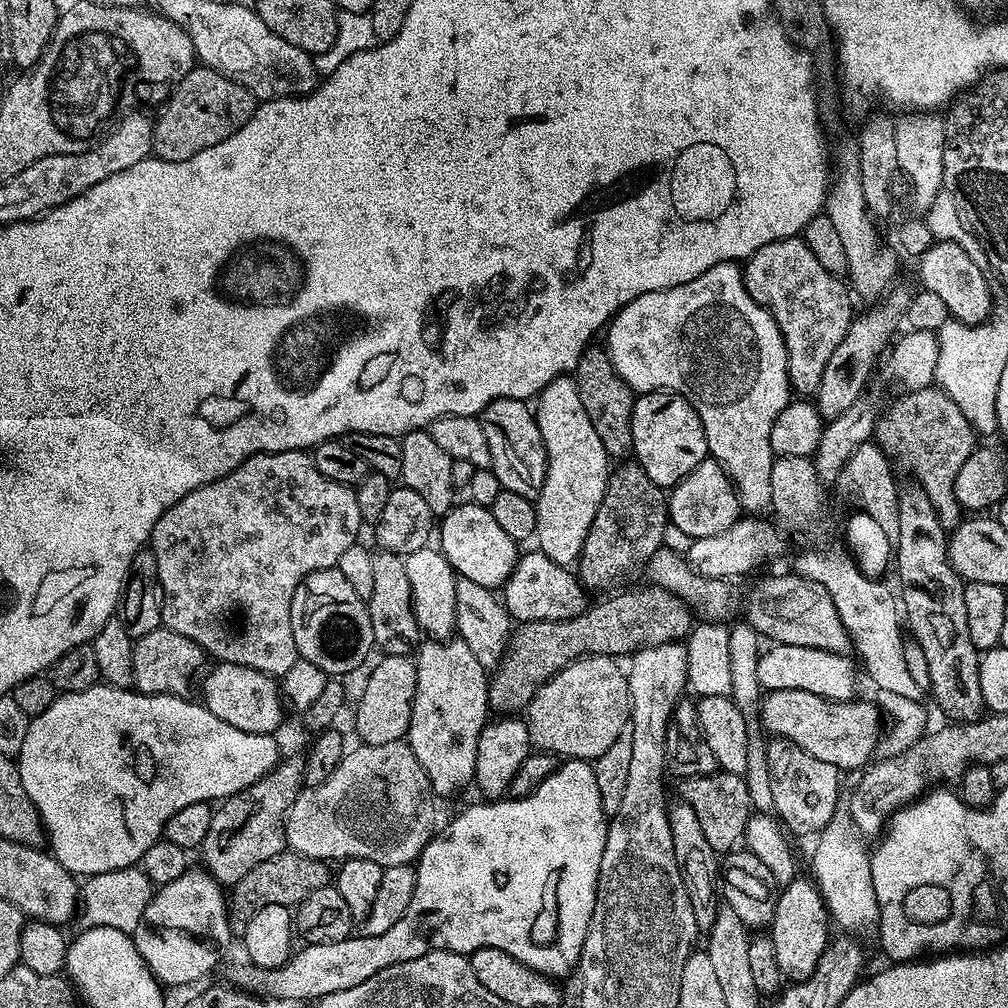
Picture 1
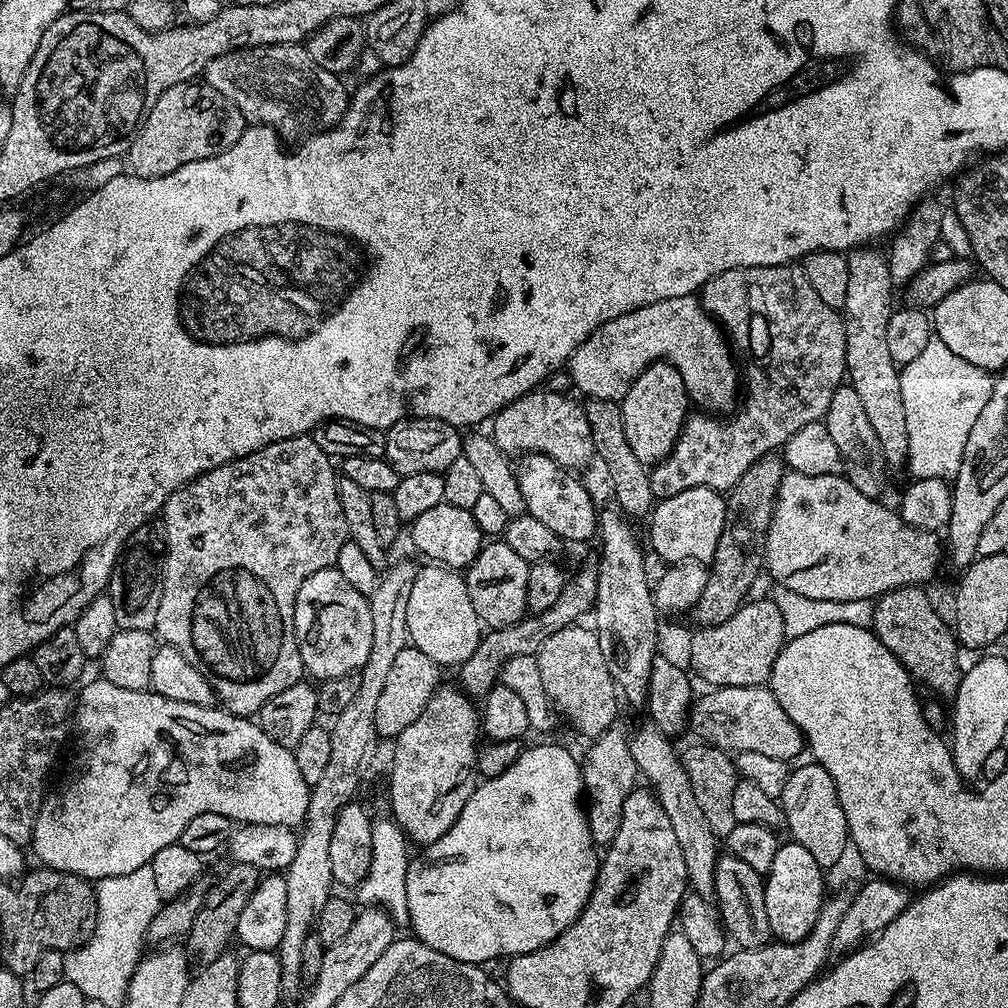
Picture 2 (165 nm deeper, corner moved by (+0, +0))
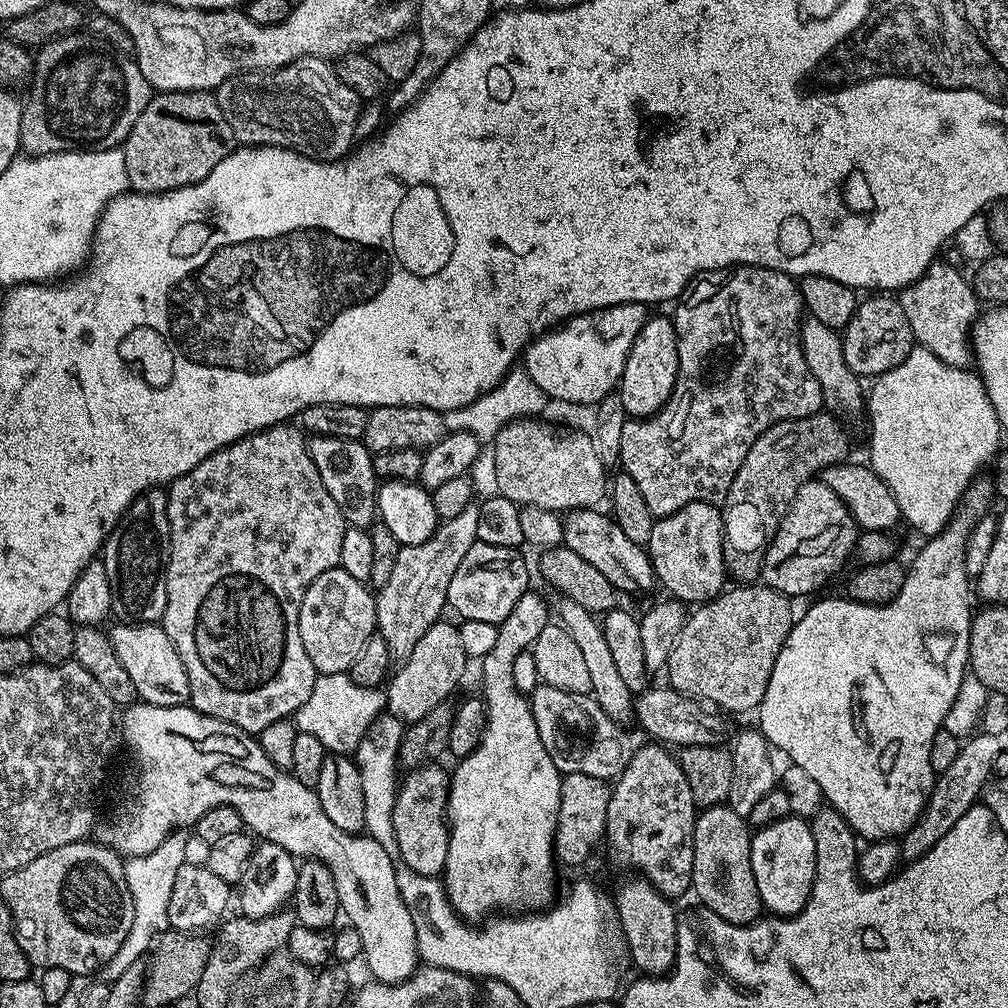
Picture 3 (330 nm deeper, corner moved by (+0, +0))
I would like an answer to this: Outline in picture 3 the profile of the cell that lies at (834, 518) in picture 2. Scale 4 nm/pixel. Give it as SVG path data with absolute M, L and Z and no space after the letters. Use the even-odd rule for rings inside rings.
M820 479L807 480L798 490L790 510L770 537L764 555L762 580L789 598L816 592L856 551L858 529L850 510Z

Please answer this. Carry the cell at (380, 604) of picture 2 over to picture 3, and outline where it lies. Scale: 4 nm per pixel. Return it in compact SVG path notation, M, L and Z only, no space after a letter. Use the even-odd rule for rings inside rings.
M474 502L466 506L458 518L443 521L426 542L401 547L386 586L375 593L378 635L386 642L386 650L393 662L410 658L418 638L422 638L422 634L426 634L426 630L430 630L430 626L434 626L446 612L450 578L454 578L454 570L458 570L462 558L466 558L470 546L478 542L479 509L479 503Z

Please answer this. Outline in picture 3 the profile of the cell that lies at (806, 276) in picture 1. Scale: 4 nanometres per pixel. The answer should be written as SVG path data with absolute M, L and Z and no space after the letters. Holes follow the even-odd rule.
M733 266L718 268L714 272L705 272L687 289L686 295L675 305L676 345L678 346L678 378L674 390L667 402L656 411L654 416L628 418L622 429L619 467L623 475L634 478L638 490L642 490L642 498L646 498L646 506L650 506L653 516L659 518L674 514L682 506L690 502L706 502L717 506L728 499L728 491L754 442L770 426L783 420L797 420L812 416L824 408L822 390L818 386L818 378L810 374L810 366L806 366L806 358L800 345L800 326L806 309L804 299L800 297L799 283L785 272L769 268L753 268L751 266Z

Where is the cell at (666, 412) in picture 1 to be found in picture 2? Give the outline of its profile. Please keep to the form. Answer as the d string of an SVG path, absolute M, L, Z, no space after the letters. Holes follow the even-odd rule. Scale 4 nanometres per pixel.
M664 360L638 374L636 381L628 387L624 399L619 401L619 406L622 410L622 426L626 426L626 442L630 442L630 450L634 450L638 462L645 466L658 464L667 458L690 415L690 401L682 374L678 374L678 370Z

